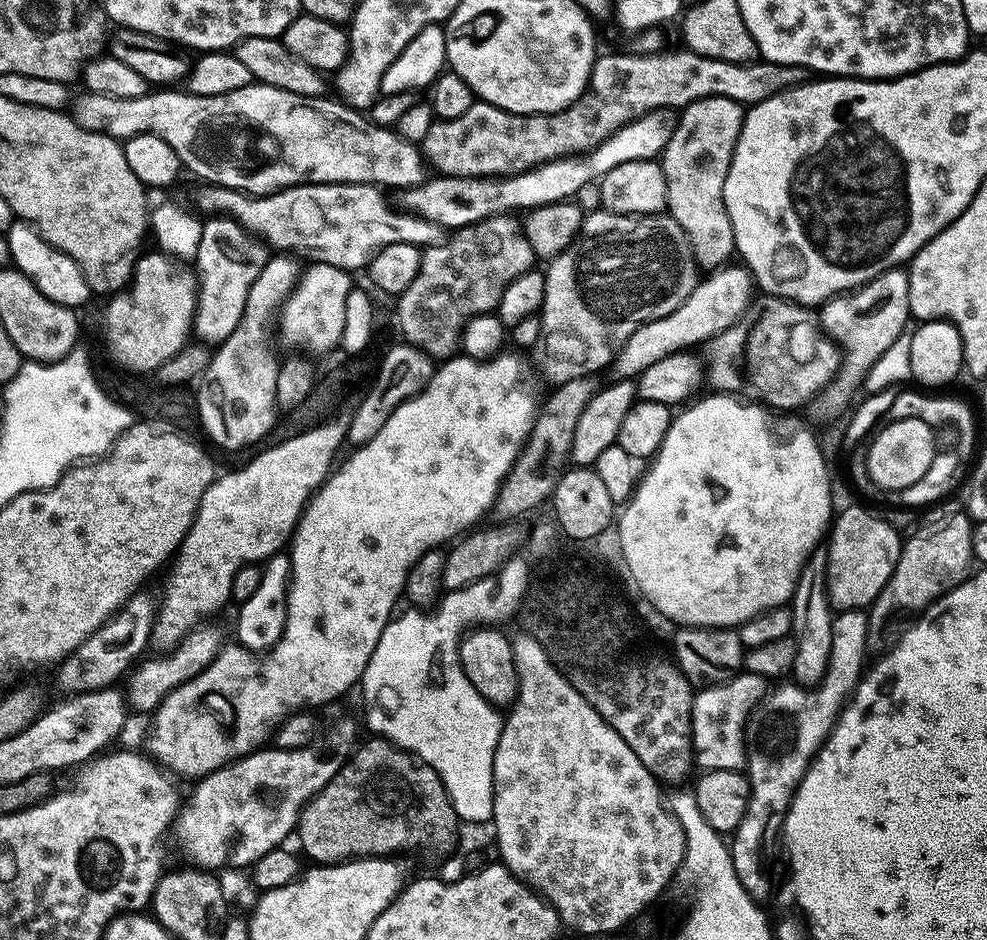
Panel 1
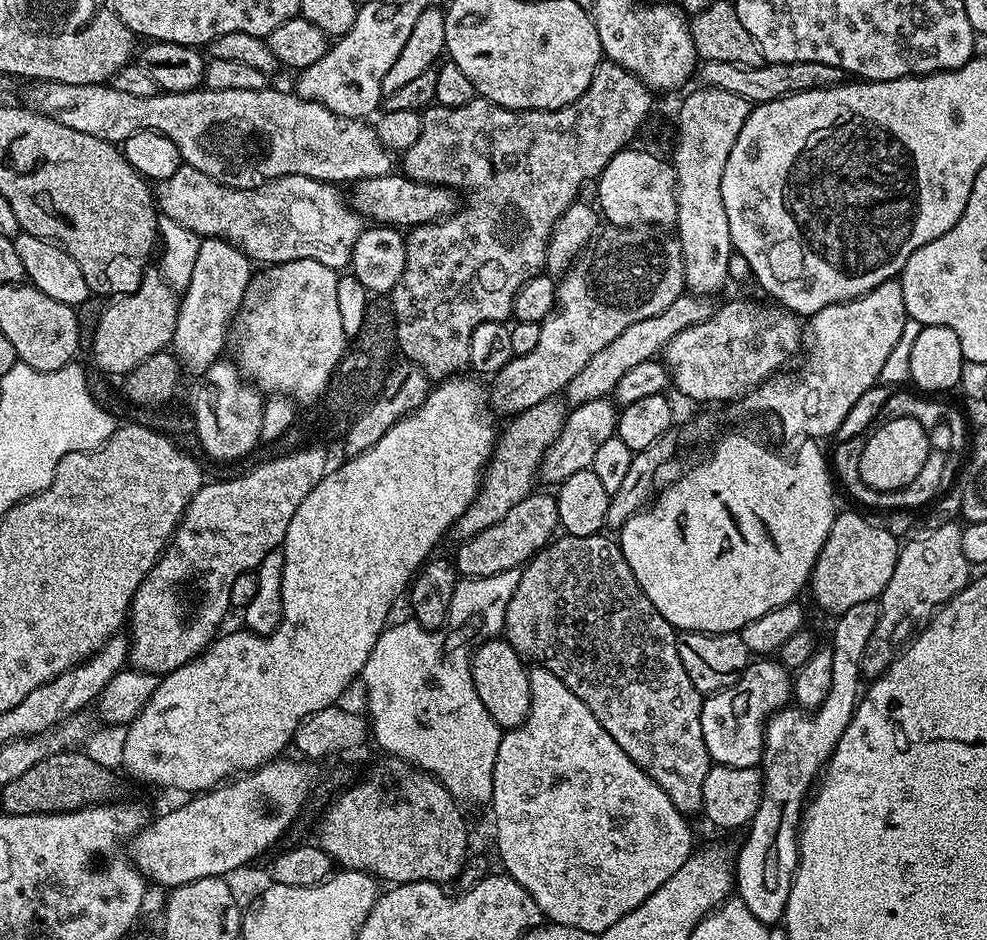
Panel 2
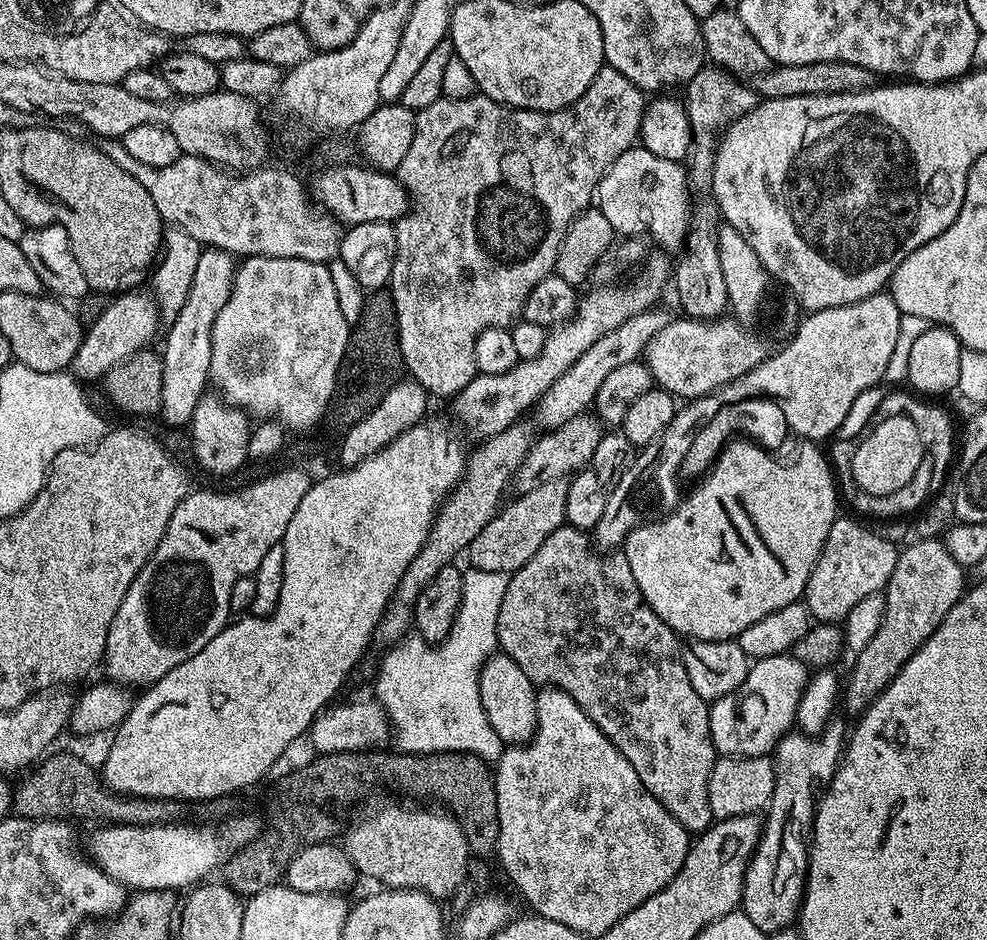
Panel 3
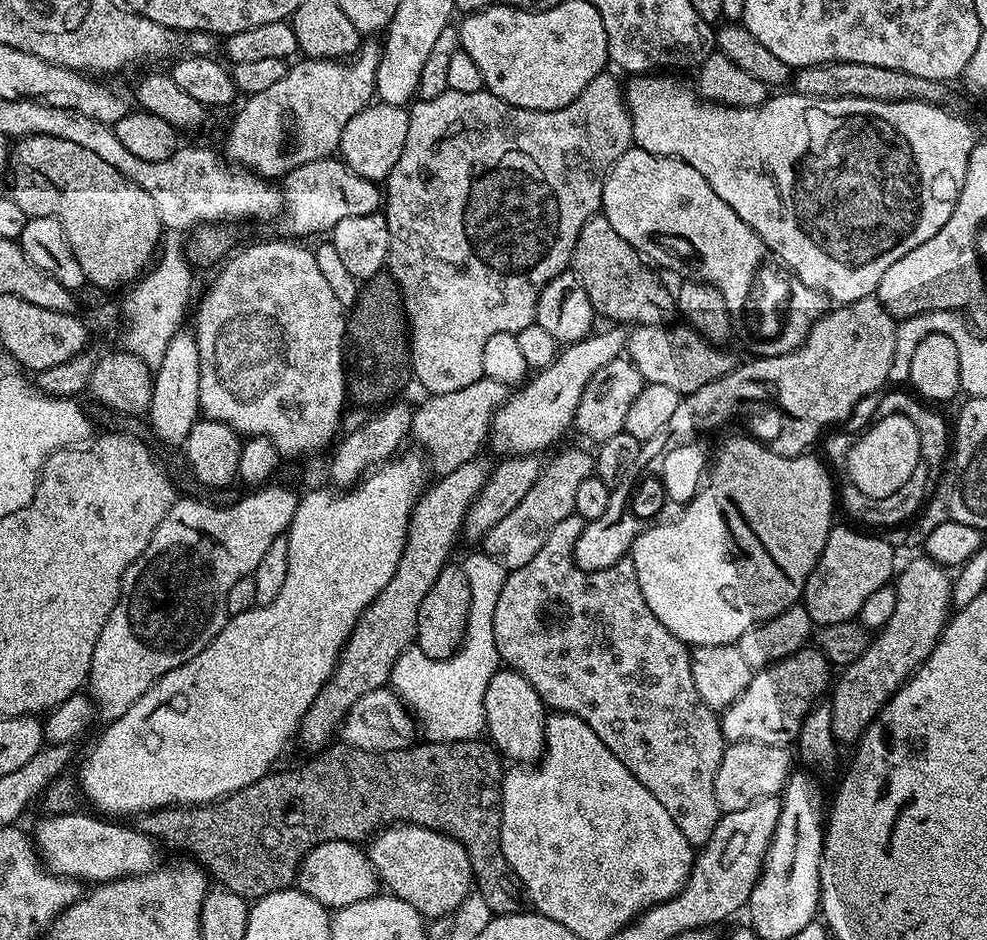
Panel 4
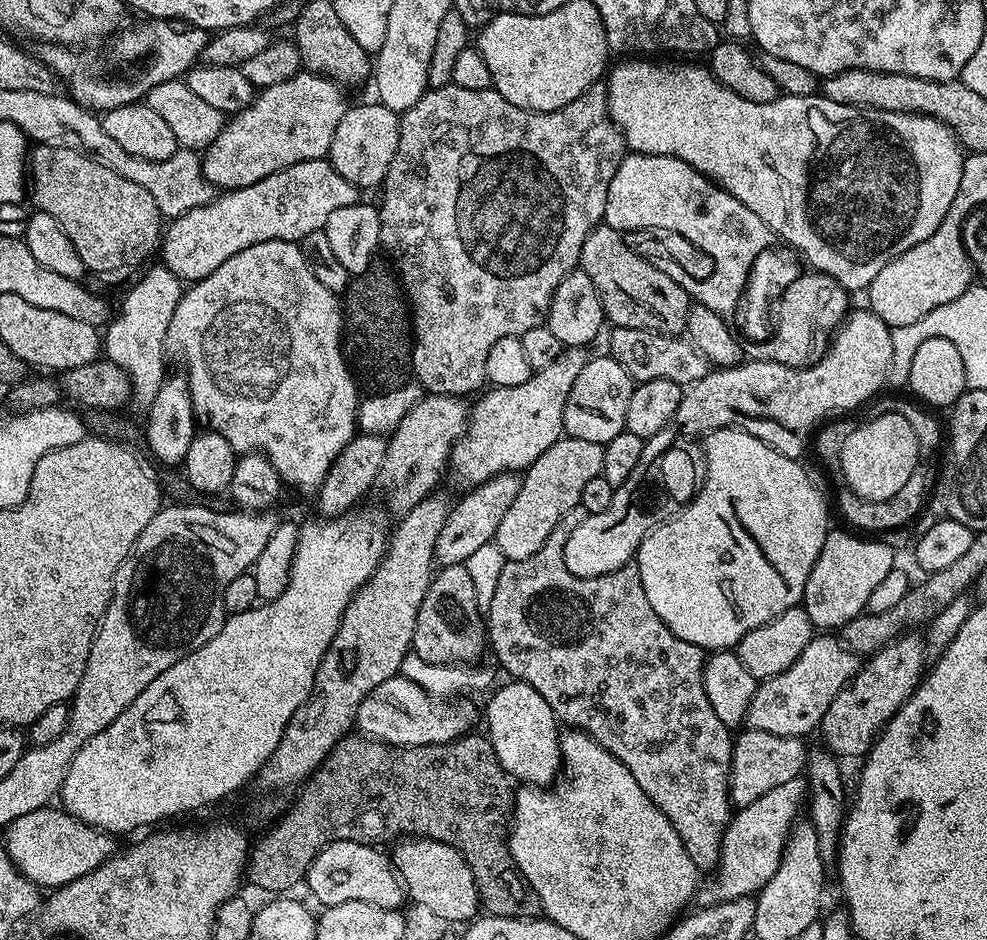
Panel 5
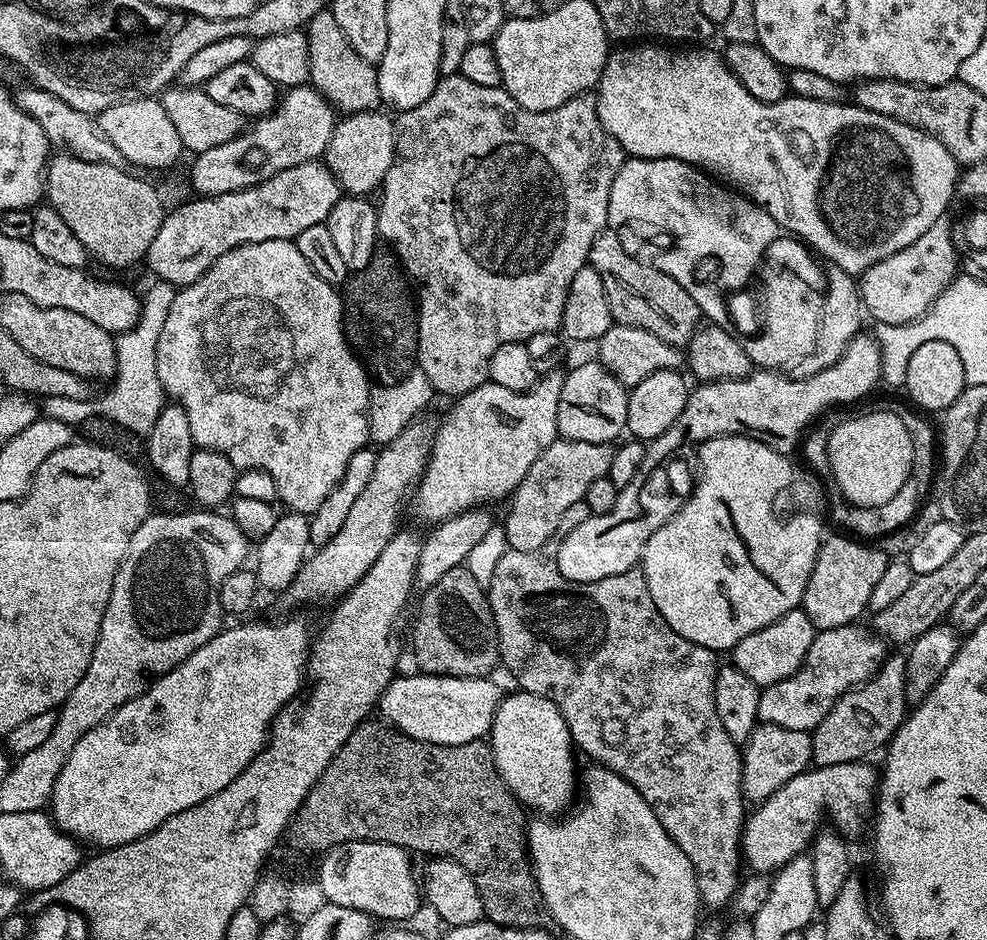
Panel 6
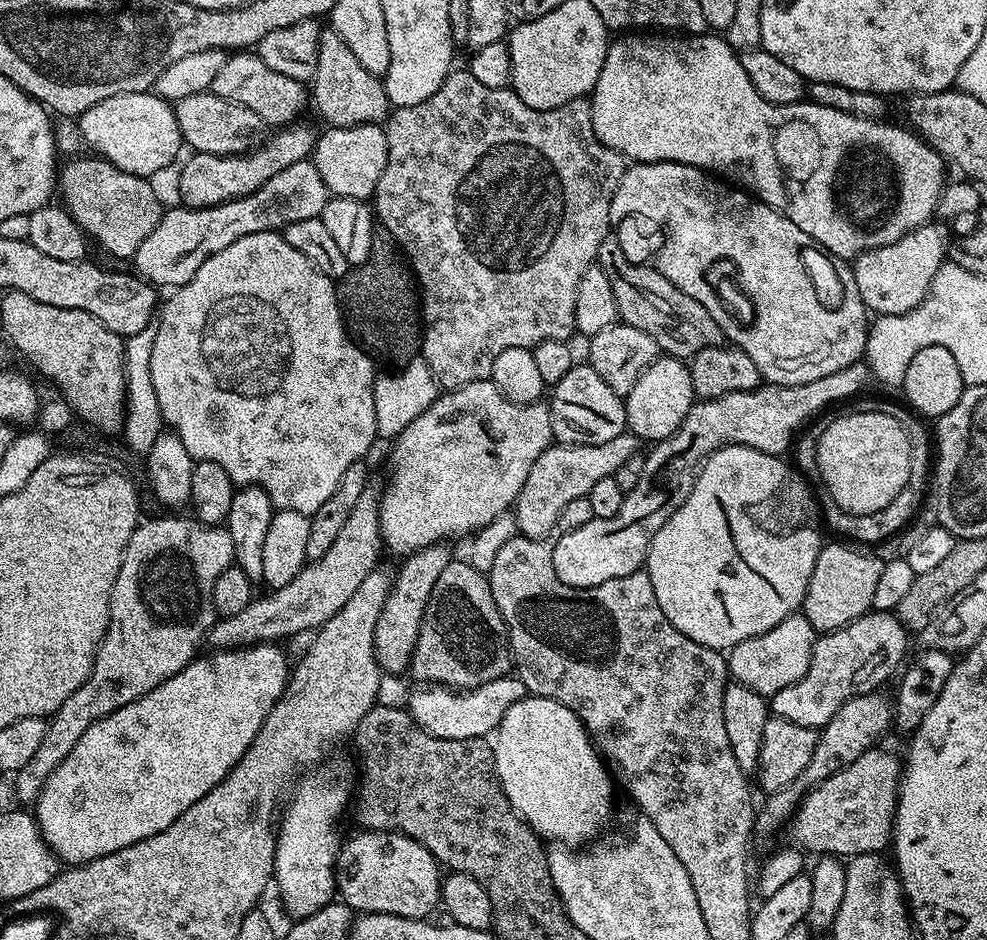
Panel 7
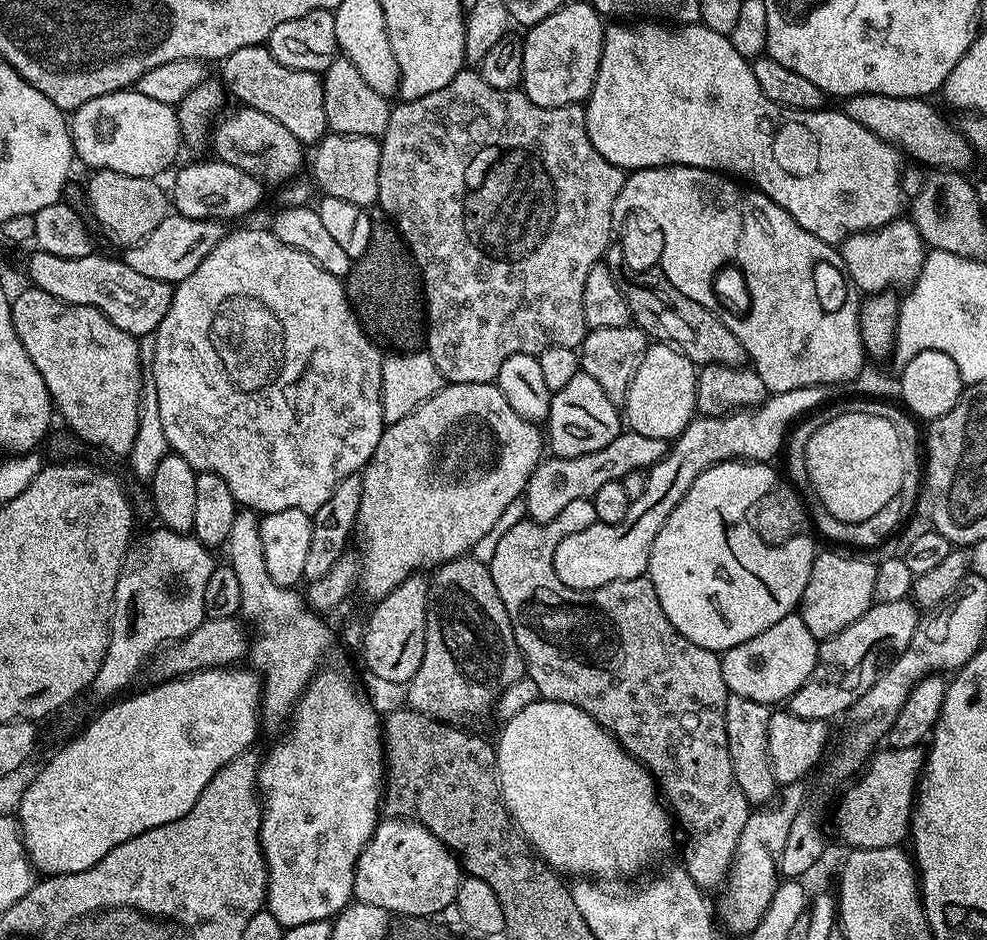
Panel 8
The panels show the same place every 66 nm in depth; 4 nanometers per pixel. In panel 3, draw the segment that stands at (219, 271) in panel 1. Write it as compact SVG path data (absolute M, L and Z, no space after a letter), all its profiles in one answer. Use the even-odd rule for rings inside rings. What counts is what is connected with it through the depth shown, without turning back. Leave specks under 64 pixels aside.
M205 247L198 258L195 267L194 282L182 310L167 325L168 337L162 347L162 406L158 416L171 428L184 428L191 425L194 410L198 402L206 394L204 387L209 387L210 381L210 350L212 349L212 327L214 318L218 318L218 310L226 306L230 298L232 283L236 277L237 261L231 252L220 248Z

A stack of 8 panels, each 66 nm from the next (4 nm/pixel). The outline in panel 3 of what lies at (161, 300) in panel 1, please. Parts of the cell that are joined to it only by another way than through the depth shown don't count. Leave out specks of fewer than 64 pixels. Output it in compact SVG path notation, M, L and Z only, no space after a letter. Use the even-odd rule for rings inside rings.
M143 292L123 293L92 325L87 325L84 340L78 346L78 354L74 354L70 365L71 375L81 382L87 380L99 381L107 376L114 366L118 366L135 352L145 351L148 344L156 336L156 327L162 324L160 309L156 307L155 299Z

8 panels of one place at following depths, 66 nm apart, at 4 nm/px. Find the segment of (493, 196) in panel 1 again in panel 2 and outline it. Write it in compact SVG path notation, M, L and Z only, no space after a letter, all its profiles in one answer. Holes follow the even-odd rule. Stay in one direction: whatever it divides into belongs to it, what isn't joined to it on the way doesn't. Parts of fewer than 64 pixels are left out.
M389 174L378 178L366 178L351 185L350 203L361 217L382 226L395 226L400 230L411 230L423 224L434 224L449 216L458 207L457 189L444 188L441 184L427 184L412 180L403 174Z

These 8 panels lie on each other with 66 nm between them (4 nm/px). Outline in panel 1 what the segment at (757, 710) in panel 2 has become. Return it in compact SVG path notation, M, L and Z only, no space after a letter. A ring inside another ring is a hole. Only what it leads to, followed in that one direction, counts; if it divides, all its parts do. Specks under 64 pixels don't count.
M741 671L724 681L701 687L692 697L692 754L701 769L741 771L746 764L744 725L766 695L765 677Z

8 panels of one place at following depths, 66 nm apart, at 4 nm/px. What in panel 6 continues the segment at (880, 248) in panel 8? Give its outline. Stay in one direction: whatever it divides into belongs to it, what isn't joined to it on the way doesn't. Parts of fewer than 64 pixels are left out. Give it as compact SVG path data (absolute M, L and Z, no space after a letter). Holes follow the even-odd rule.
M947 219L934 222L918 242L910 242L902 250L874 262L859 277L860 299L865 313L873 316L876 324L908 324L927 312L931 304L946 290L948 283L956 279L958 249L954 243L954 228Z

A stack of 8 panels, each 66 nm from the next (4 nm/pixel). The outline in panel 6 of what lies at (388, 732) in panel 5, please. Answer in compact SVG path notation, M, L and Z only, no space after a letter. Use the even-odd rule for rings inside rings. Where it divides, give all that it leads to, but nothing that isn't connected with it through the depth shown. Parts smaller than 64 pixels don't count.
M397 675L380 695L378 712L402 734L418 742L458 746L485 739L492 731L502 691L488 676Z

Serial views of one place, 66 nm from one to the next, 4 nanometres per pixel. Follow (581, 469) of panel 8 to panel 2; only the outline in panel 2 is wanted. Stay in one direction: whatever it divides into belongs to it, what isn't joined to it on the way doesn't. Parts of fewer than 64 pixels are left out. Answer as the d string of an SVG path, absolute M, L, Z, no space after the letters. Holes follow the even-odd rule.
M540 490L533 491L532 495L522 498L506 518L494 522L482 530L482 534L474 534L474 538L463 541L459 545L454 563L457 573L461 577L473 580L486 578L494 574L502 574L506 570L519 570L557 535L560 528L558 506L555 495L548 496Z

